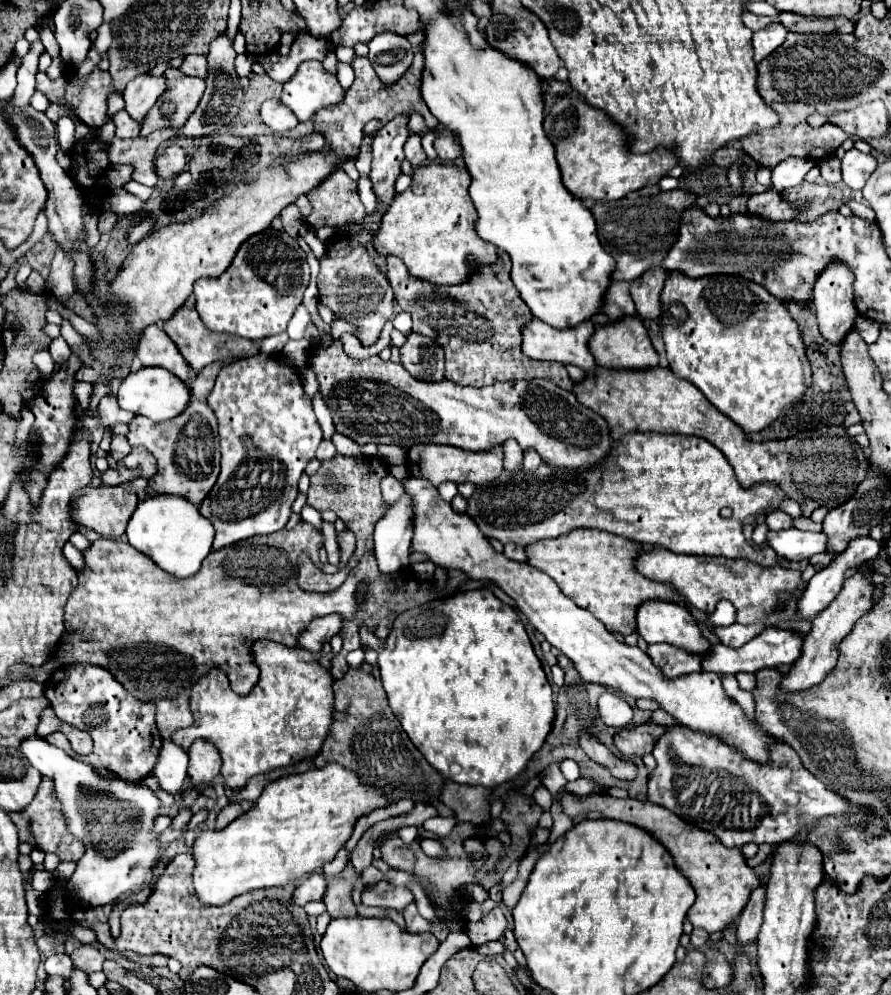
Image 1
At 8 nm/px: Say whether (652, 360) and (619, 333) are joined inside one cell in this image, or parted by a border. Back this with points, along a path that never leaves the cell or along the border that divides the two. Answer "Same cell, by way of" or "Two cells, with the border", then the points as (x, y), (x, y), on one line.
Same cell, by way of (637, 356)

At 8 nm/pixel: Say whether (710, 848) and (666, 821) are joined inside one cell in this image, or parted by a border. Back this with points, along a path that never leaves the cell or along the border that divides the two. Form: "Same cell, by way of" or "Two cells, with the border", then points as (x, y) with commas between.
Same cell, by way of (707, 850), (694, 843)

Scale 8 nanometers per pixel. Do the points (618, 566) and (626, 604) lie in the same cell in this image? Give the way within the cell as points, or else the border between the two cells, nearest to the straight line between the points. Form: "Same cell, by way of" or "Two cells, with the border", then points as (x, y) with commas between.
Same cell, by way of (619, 587)

